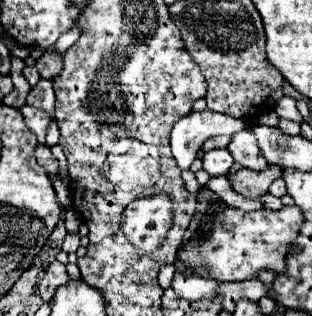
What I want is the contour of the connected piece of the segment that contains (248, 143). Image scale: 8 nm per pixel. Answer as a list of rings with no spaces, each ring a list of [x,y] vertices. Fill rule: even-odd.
[[[245,129],[245,131],[239,131],[237,135],[233,135],[231,143],[229,143],[229,153],[231,157],[235,159],[235,163],[243,165],[245,169],[251,169],[251,171],[265,171],[269,167],[269,163],[265,161],[259,145],[257,145],[257,139],[255,135]]]

